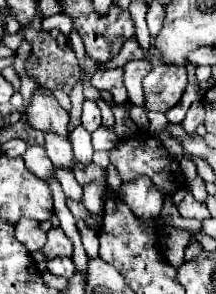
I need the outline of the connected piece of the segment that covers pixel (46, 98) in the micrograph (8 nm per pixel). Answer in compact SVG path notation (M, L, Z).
M40 85L32 93L24 115L32 127L36 127L40 131L54 131L62 137L68 137L68 133L66 133L68 113L60 107L60 103L56 101L56 97L52 95L52 91L48 87Z

